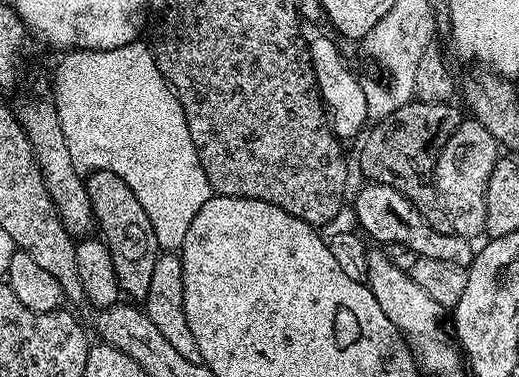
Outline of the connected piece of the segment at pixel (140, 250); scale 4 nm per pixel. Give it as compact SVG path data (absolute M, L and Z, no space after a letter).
M97 171L88 174L85 182L98 234L113 257L113 269L117 273L120 292L124 296L132 295L140 301L146 300L153 290L153 273L160 266L161 258L153 221L149 221L145 209L141 209L137 193L133 193L133 189L129 189L129 185L125 185L125 181L121 181L121 177L113 172Z

